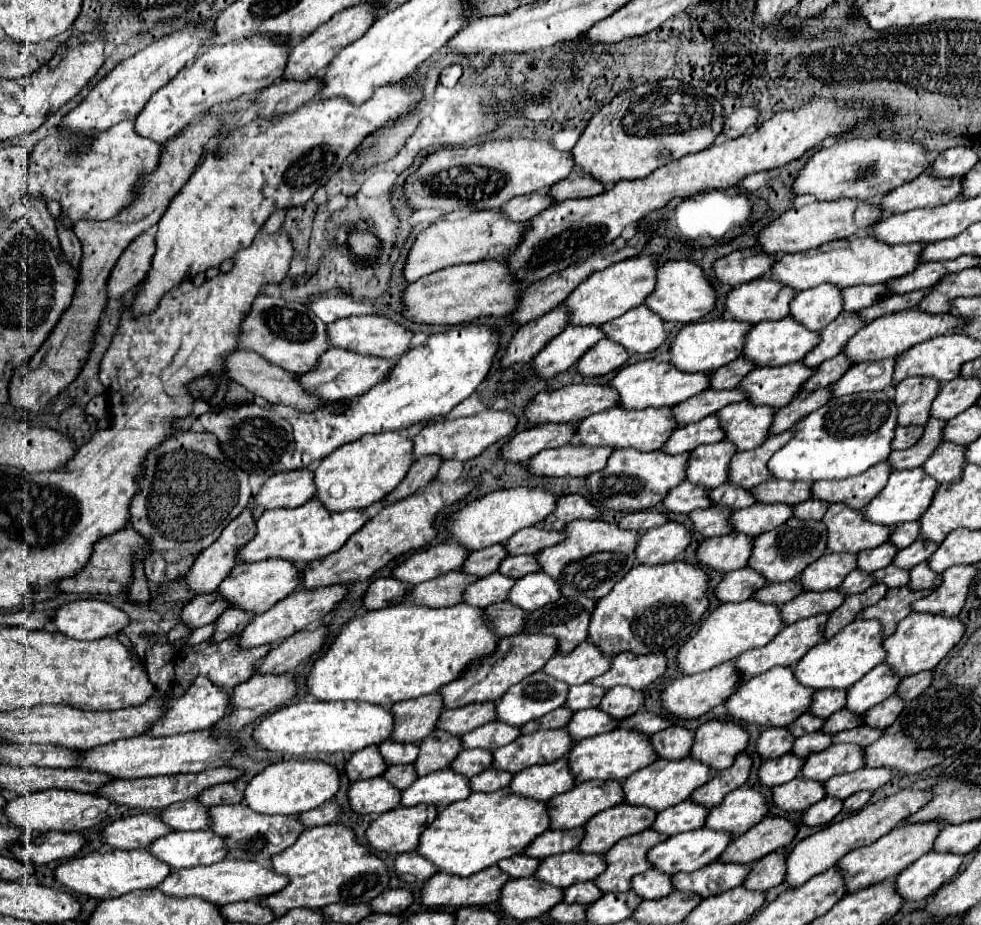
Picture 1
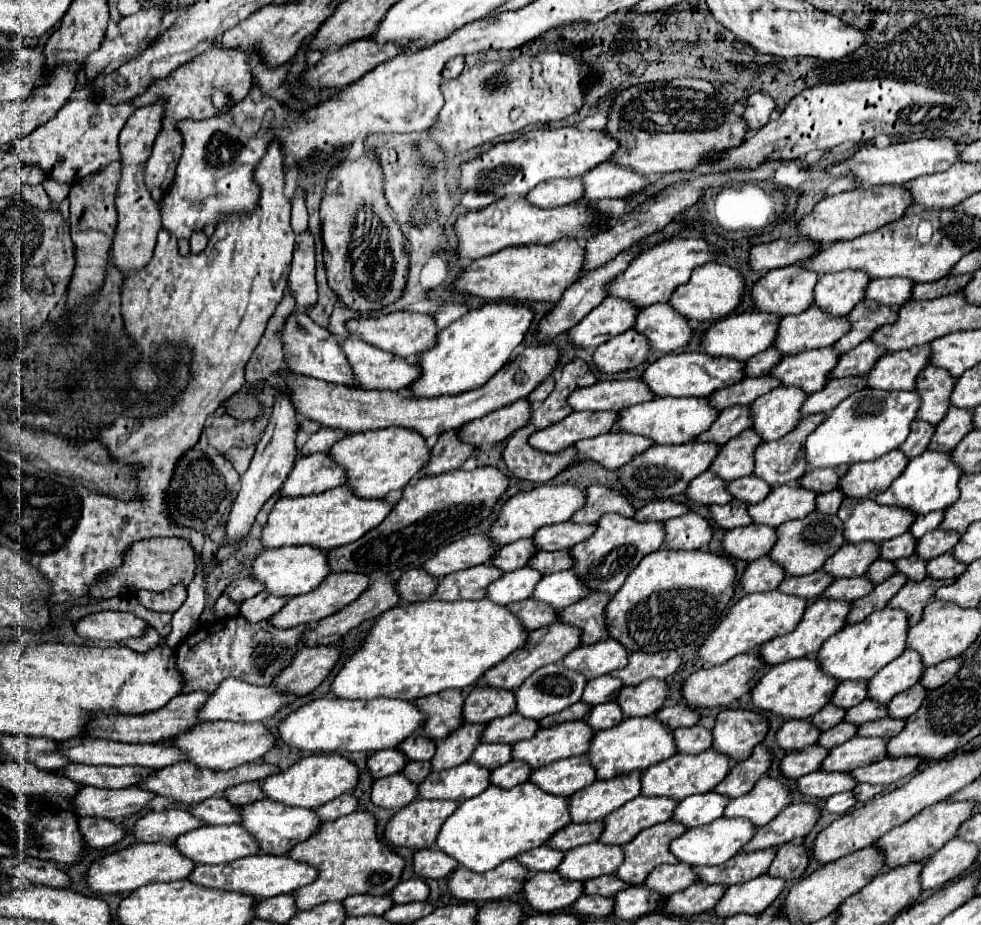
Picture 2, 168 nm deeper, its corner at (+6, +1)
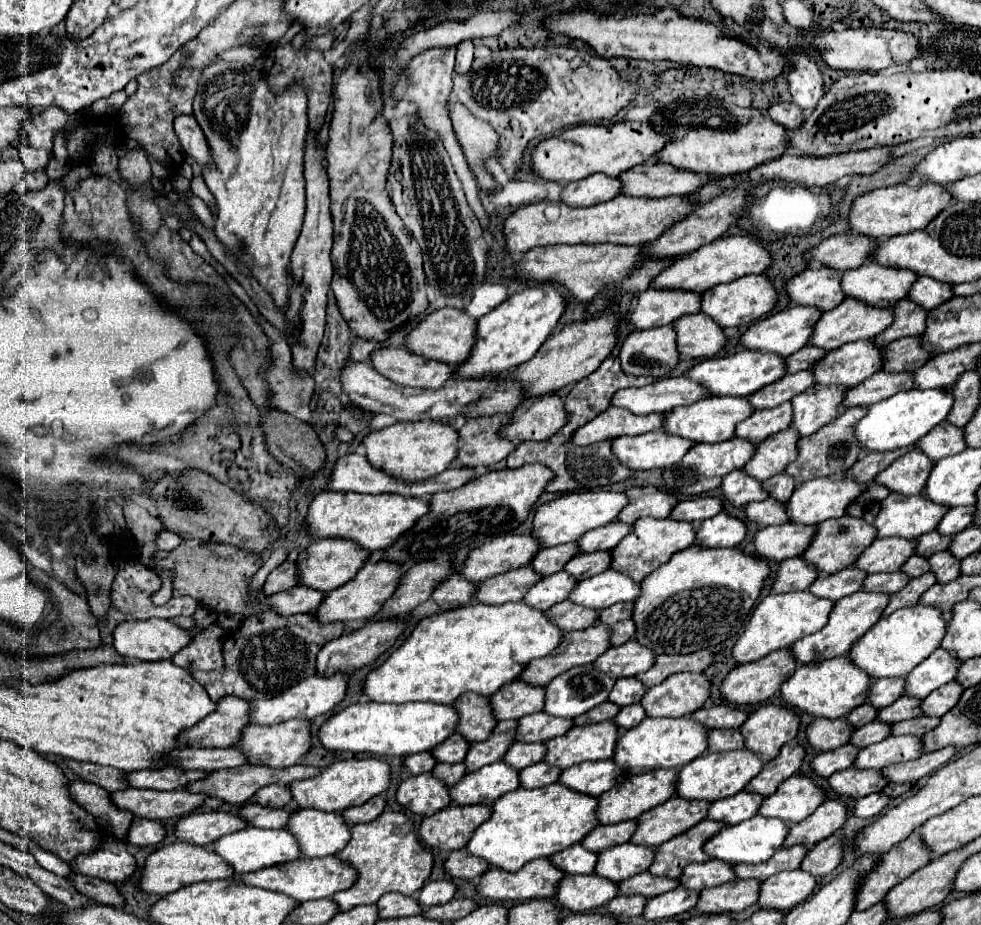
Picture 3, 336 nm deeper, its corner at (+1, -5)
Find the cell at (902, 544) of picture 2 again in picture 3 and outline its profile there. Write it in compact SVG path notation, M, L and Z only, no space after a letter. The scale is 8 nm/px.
M927 532L923 536L917 536L915 540L917 540L915 554L917 556L923 556L923 558L929 558L935 552L947 550L947 546L951 542L951 536L939 536L937 532Z

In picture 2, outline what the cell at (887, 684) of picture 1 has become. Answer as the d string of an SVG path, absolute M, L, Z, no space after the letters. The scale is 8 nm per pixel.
M906 650L898 660L884 666L874 678L870 678L870 700L890 702L896 694L906 692L916 682L920 682L926 666L922 666L922 656L916 650Z

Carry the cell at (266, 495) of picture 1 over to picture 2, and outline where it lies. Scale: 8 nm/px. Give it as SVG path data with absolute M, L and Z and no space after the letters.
M316 452L306 458L300 458L292 468L292 474L286 478L282 486L282 496L306 496L324 492L330 488L338 488L346 484L348 476L344 468L340 468L330 454Z

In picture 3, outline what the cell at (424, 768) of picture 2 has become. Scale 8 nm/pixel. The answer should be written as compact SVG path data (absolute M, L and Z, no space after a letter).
M459 762L459 764L437 764L431 774L437 778L437 780L443 780L447 786L453 786L457 784L463 776L465 776L465 766Z

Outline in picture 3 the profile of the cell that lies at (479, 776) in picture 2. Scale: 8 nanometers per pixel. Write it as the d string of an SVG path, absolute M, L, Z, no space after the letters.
M495 762L483 766L477 772L465 774L465 780L449 788L449 796L453 804L487 804L491 806L493 800L499 796L517 790L519 778L517 770L507 766L505 762Z

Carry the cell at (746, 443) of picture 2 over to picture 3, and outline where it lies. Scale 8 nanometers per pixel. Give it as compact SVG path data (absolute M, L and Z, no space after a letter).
M793 428L769 436L767 440L757 444L755 456L741 470L759 482L781 474L783 468L797 456L797 440L799 434Z

